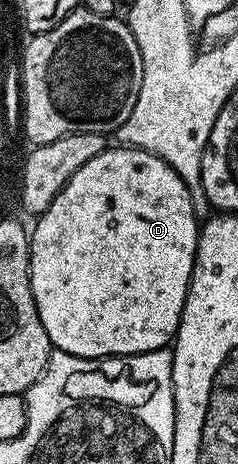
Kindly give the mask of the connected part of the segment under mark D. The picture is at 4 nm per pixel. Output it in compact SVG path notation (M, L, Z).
M106 148L95 160L87 160L66 186L58 192L50 207L36 219L37 227L29 234L29 279L31 292L35 296L35 308L39 308L39 320L47 328L49 341L56 349L74 354L86 360L108 360L126 354L149 354L152 350L166 349L176 339L193 275L193 261L197 251L199 219L191 204L189 189L183 180L158 154L132 148Z

